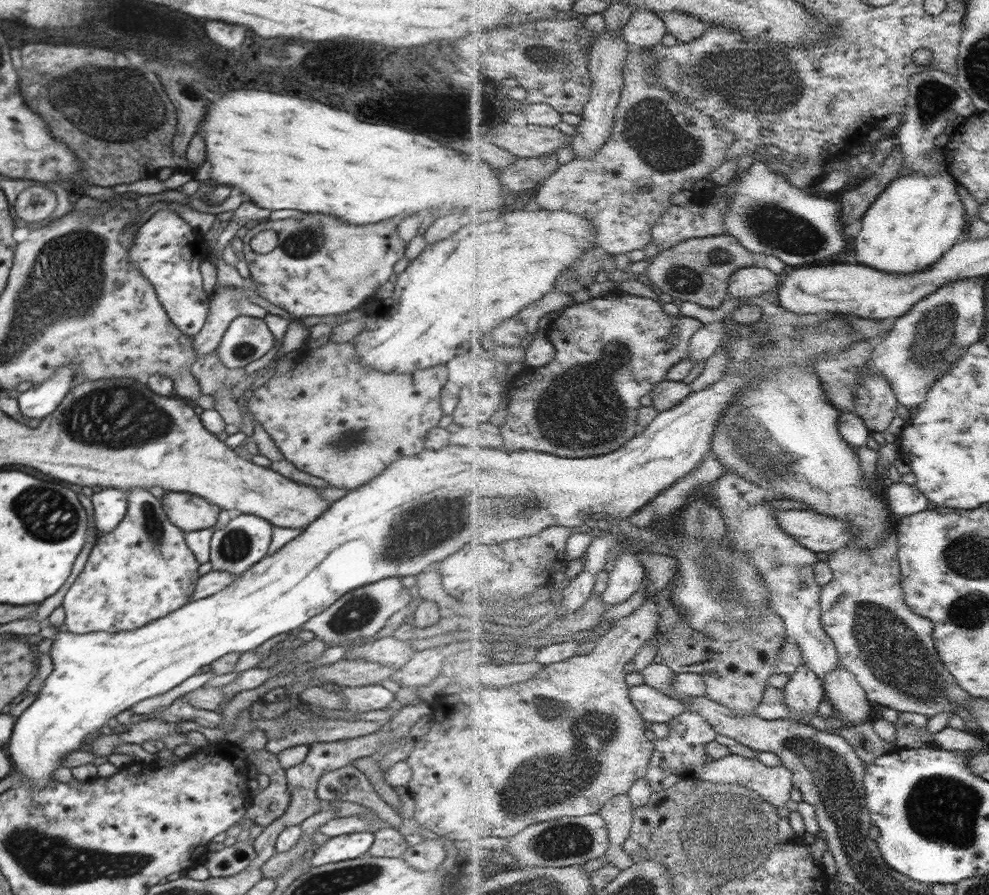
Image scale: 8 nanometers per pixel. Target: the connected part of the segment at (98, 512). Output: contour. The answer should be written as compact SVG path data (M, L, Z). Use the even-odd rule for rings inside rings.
M105 488L92 495L92 504L94 507L94 525L96 539L113 531L126 515L127 492L118 488Z

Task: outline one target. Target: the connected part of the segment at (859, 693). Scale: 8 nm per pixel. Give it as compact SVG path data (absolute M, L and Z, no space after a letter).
M845 666L825 678L827 696L846 725L866 723L872 714L871 700L858 677Z

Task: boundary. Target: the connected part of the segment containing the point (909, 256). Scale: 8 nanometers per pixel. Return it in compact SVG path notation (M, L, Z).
M949 172L941 175L926 176L914 173L898 177L886 192L872 205L863 218L861 234L856 237L858 263L866 266L878 266L878 270L898 276L914 276L916 272L928 271L942 260L944 252L952 248L956 238L966 226L966 210L958 196L955 178Z

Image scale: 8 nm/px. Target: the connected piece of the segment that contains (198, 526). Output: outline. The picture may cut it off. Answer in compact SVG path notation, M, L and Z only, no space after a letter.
M166 491L161 503L170 524L184 532L214 529L219 520L219 506L192 493Z

